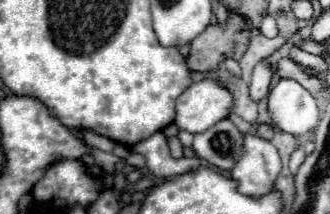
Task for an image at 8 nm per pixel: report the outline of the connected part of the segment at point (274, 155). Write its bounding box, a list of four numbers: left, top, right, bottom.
[230,134,280,198]

